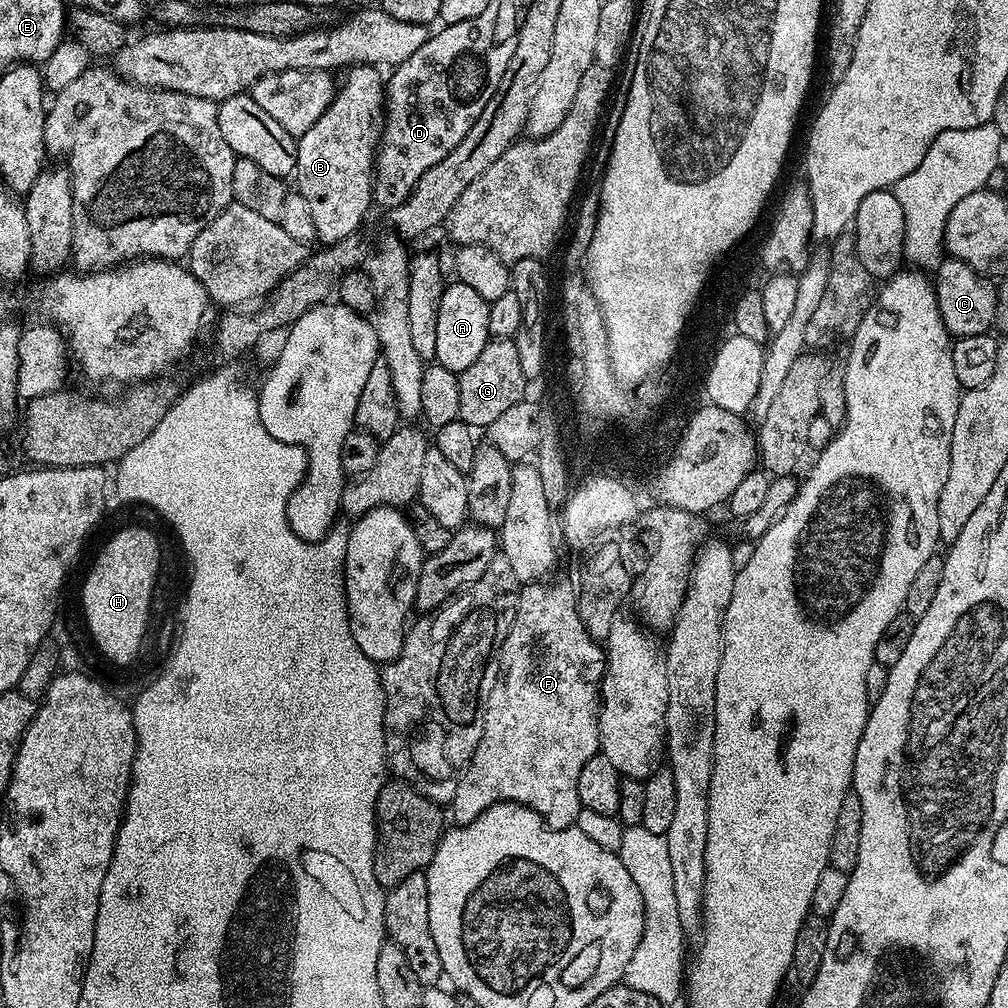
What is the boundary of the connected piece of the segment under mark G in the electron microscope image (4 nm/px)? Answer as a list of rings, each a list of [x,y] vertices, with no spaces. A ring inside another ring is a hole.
[[[489,339],[488,345],[478,354],[478,358],[459,374],[458,410],[460,419],[473,430],[487,430],[490,422],[496,421],[505,410],[510,410],[519,400],[525,399],[526,381],[518,359],[518,346],[515,339]]]

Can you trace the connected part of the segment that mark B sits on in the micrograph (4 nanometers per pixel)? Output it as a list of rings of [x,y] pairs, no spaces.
[[[370,64],[349,67],[342,83],[336,89],[336,96],[330,102],[326,114],[306,130],[296,141],[295,191],[306,198],[314,218],[316,240],[321,245],[331,246],[355,237],[360,222],[374,204],[374,169],[378,145],[382,140],[382,125],[386,120],[386,80],[381,69]]]

